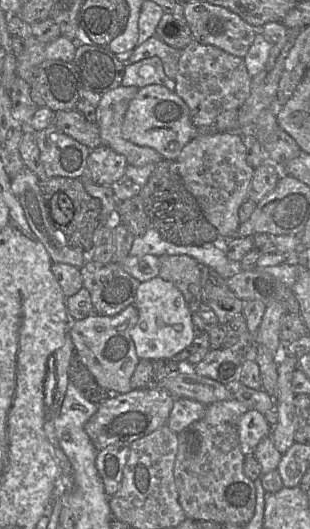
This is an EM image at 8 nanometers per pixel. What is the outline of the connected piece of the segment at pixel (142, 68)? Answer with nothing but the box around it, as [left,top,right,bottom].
[121,57,175,92]

